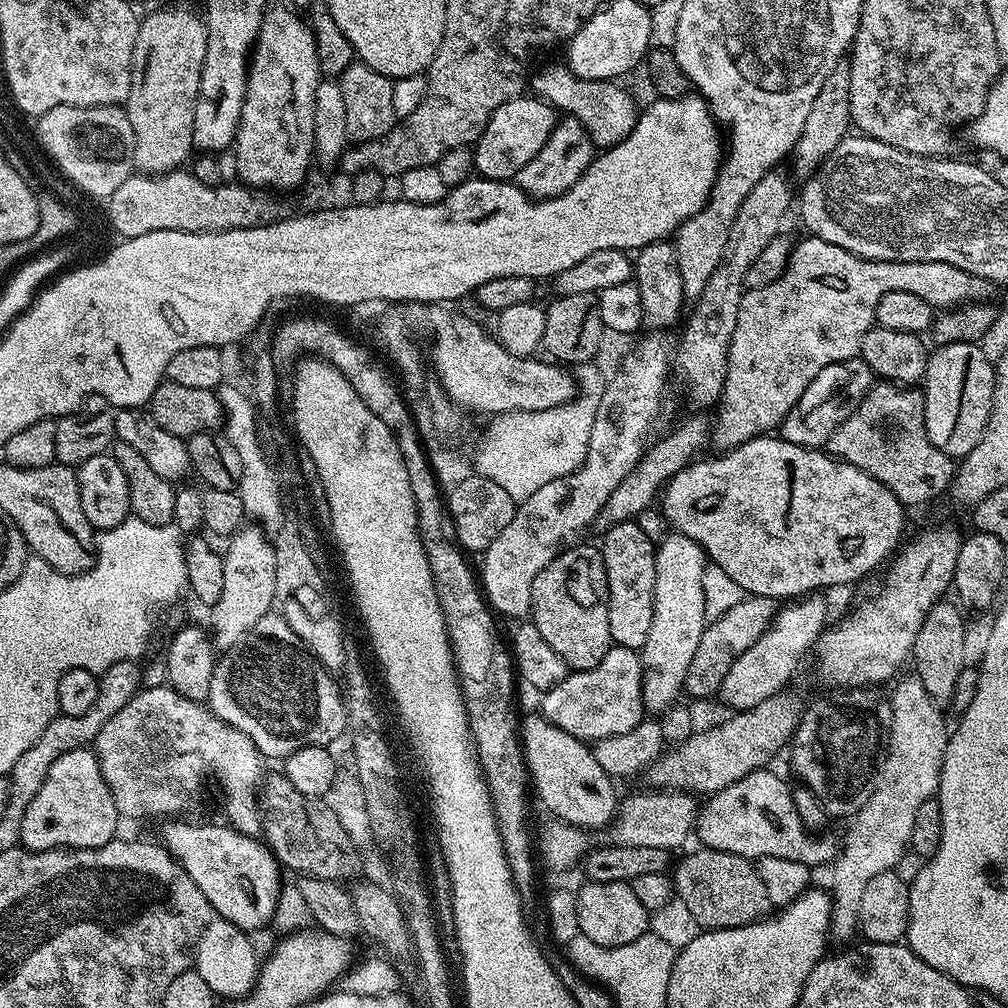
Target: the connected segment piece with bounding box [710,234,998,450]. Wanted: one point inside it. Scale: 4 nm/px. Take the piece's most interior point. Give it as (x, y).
(816, 313)

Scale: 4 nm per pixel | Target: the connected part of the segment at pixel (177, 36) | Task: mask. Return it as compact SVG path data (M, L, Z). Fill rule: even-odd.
M172 4L140 20L138 38L134 42L130 94L126 101L130 126L134 130L132 163L137 173L162 176L165 172L177 171L183 165L180 163L193 155L194 106L198 98L198 82L202 78L202 62L206 62L207 37L203 15L184 4Z

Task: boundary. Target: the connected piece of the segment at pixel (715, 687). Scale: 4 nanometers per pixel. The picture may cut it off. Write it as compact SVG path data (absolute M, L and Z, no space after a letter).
M746 596L733 609L726 610L721 618L706 624L702 639L698 642L697 653L694 654L690 670L687 671L685 680L687 695L694 696L693 699L696 700L713 697L719 691L726 672L730 670L735 660L771 627L777 611L777 601L768 596Z

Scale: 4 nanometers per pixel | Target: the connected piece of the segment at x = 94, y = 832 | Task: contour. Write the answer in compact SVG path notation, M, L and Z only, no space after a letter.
M91 747L75 748L46 774L42 790L38 790L34 802L26 806L26 818L22 818L20 844L30 852L45 852L55 848L97 848L117 839L116 827L122 817L106 778L102 778L100 757Z

